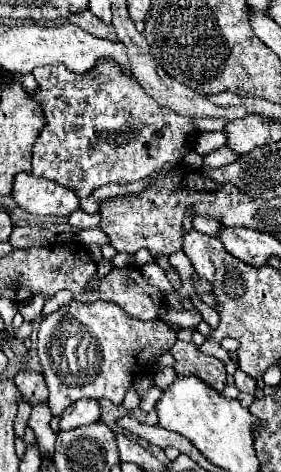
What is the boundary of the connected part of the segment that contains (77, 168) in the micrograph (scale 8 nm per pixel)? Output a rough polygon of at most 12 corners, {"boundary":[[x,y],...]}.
{"boundary":[[37,67],[33,175],[79,199],[195,147],[129,71]]}

